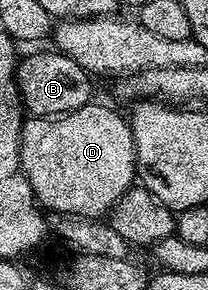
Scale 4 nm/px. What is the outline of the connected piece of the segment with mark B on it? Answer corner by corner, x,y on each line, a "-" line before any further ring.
55,49
36,51
33,55
26,56
25,59
23,56
16,64
16,84
20,90
20,101
25,112
32,117
37,115
69,115
71,111
80,111
82,105
93,102
91,81
93,82
89,72
84,71
82,65
78,65
78,61
60,54

